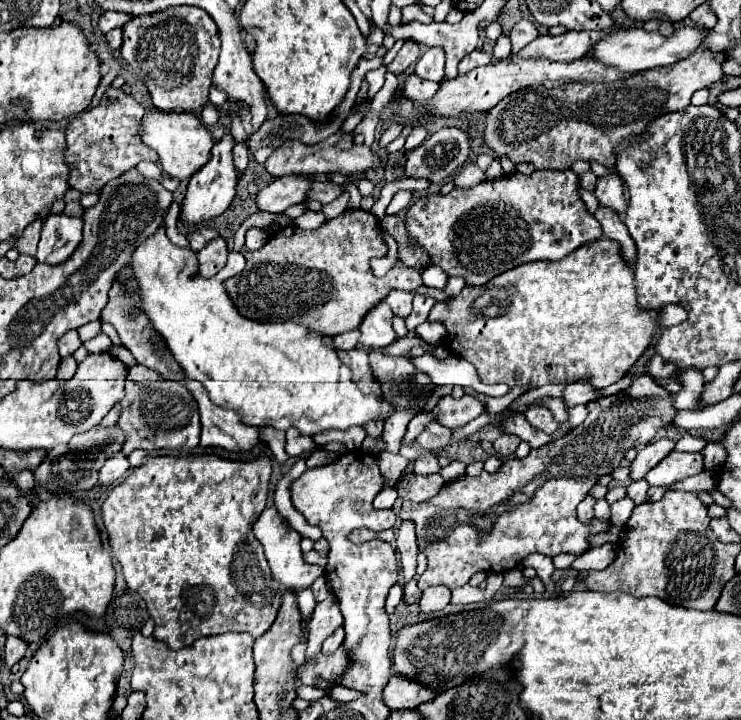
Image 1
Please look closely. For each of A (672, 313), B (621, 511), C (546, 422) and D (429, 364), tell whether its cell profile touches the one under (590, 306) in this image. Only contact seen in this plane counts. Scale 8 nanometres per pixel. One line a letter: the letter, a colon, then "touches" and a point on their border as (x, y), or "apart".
A: touches (658, 320)
B: apart
C: apart
D: touches (476, 372)

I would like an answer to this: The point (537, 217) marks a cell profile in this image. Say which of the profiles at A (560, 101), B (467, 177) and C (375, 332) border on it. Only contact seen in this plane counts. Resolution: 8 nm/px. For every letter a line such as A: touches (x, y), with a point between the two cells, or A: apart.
A: touches (553, 169)
B: touches (470, 186)
C: apart

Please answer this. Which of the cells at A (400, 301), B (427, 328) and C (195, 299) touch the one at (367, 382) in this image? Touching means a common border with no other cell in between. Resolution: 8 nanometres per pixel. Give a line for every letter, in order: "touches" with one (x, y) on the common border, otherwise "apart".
A: apart
B: apart
C: touches (352, 373)

